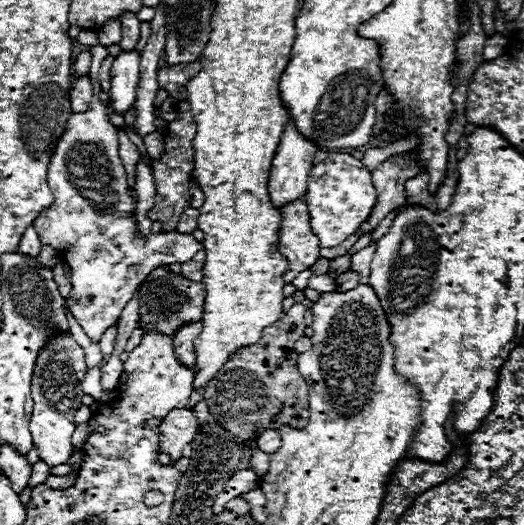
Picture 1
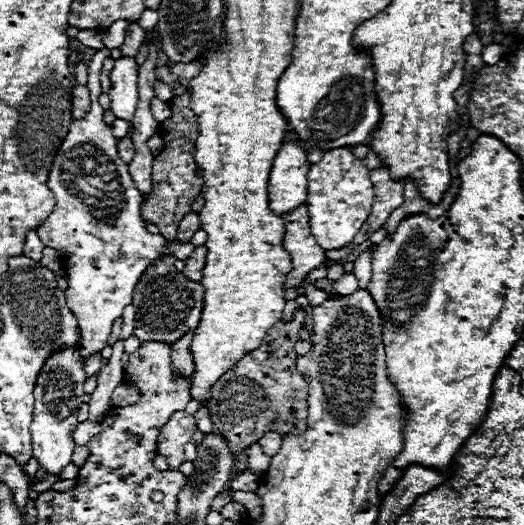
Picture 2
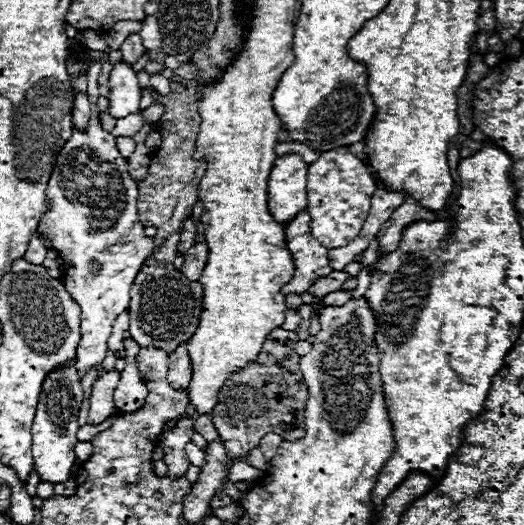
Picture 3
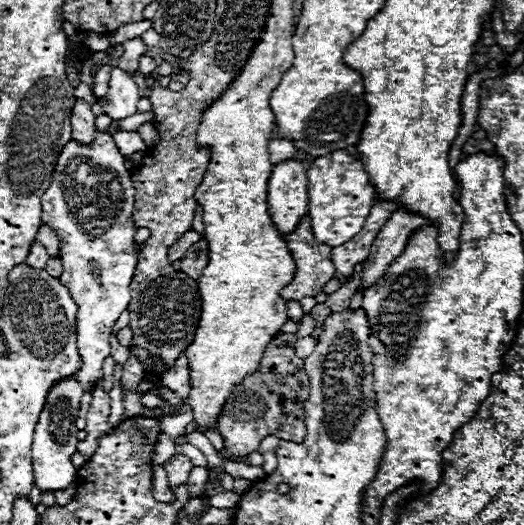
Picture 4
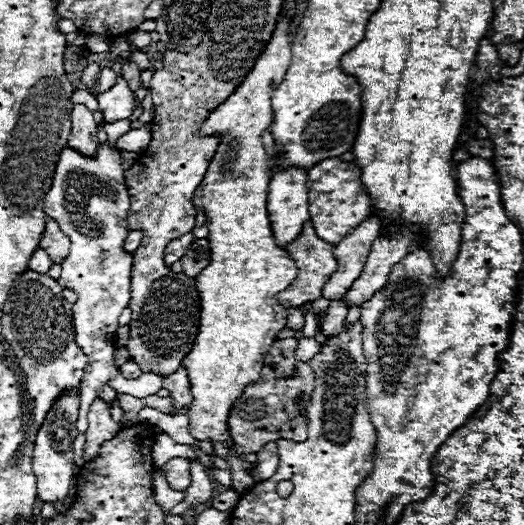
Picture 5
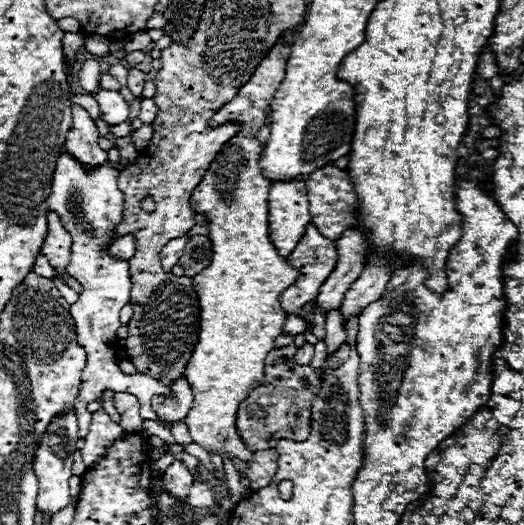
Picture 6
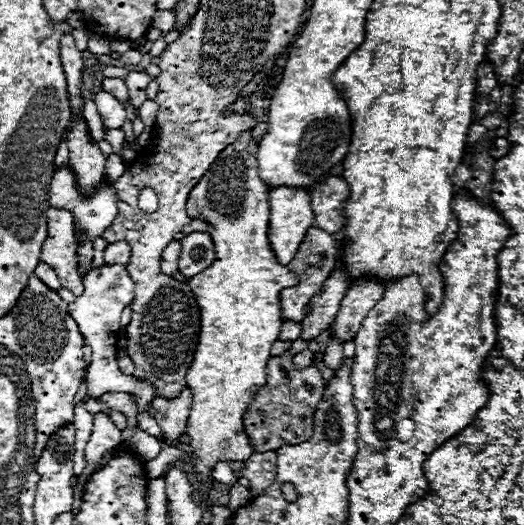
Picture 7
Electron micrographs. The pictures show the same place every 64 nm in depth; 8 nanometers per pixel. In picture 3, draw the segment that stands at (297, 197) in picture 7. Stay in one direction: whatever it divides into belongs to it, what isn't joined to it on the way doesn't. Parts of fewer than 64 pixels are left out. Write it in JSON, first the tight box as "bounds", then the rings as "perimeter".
{"bounds":[268,154,308,222],"perimeter":[[[284,154],[276,158],[268,178],[268,208],[278,222],[288,222],[300,210],[306,210],[306,172],[308,164],[298,154]]]}

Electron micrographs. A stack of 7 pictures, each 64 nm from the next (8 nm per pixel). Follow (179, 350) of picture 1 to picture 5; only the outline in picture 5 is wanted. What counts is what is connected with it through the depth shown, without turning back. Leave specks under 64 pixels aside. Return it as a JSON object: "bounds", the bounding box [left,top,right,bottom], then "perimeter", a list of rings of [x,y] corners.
{"bounds":[162,364,192,406],"perimeter":[[[180,364],[180,368],[176,370],[176,374],[172,376],[164,376],[162,378],[164,388],[170,392],[174,406],[190,406],[192,402],[192,394],[190,394],[190,380],[188,380],[188,372],[186,366]]]}

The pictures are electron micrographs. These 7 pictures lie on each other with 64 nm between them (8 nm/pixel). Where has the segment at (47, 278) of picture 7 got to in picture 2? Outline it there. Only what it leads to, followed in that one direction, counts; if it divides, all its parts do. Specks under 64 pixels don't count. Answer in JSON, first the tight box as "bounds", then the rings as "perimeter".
{"bounds":[24,230,44,260],"perimeter":[[[28,230],[26,232],[26,240],[24,240],[24,256],[32,258],[32,260],[40,260],[42,258],[42,250],[44,250],[44,244],[42,240],[38,238],[38,234],[34,230]]]}

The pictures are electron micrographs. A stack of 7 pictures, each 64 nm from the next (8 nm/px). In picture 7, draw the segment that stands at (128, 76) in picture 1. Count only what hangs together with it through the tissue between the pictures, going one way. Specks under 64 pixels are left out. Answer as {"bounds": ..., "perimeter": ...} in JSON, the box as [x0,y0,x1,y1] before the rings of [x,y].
{"bounds":[94,90,128,128],"perimeter":[[[100,90],[100,92],[96,92],[94,102],[96,102],[96,106],[98,106],[98,112],[100,112],[100,116],[102,116],[102,124],[104,124],[106,128],[120,128],[120,126],[126,122],[128,112],[126,112],[126,108],[120,104],[120,100],[116,100],[112,94]]]}

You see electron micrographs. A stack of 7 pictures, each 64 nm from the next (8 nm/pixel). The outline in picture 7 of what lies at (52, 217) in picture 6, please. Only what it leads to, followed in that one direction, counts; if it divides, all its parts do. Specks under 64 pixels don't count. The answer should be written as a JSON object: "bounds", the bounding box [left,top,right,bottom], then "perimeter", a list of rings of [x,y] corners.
{"bounds":[42,208,84,294],"perimeter":[[[48,208],[48,238],[42,246],[42,260],[56,268],[60,284],[72,294],[84,292],[82,280],[76,272],[76,238],[72,232],[72,216],[64,209]]]}

